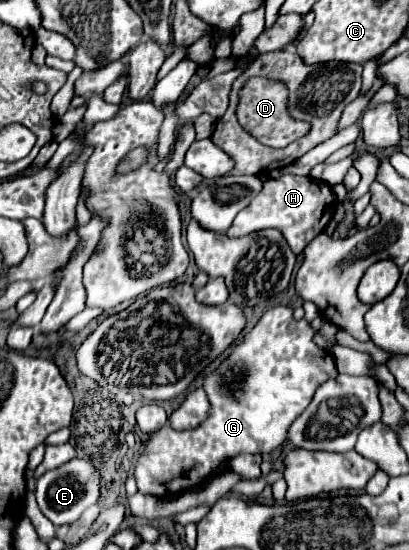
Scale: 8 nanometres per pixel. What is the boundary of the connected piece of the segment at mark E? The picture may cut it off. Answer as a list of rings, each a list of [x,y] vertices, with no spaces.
[[[74,457],[68,463],[46,471],[36,483],[36,499],[42,513],[56,525],[74,523],[90,505],[100,499],[102,491],[102,471],[86,457]]]

